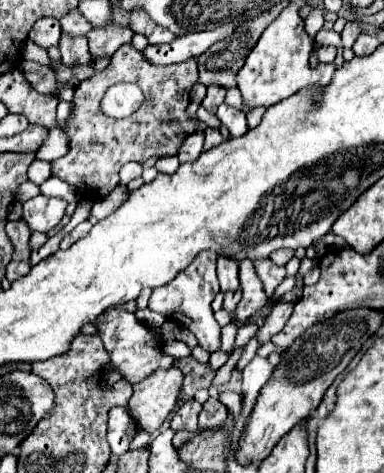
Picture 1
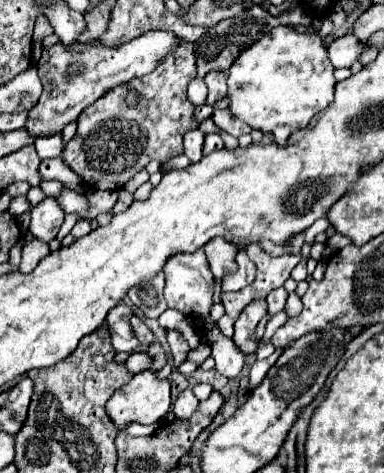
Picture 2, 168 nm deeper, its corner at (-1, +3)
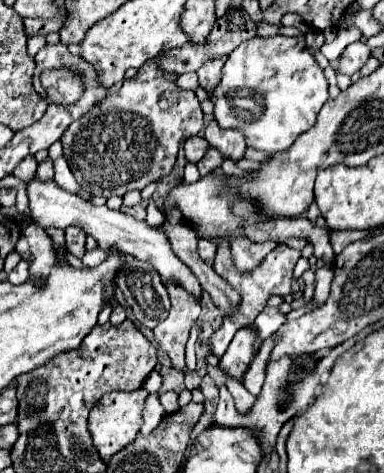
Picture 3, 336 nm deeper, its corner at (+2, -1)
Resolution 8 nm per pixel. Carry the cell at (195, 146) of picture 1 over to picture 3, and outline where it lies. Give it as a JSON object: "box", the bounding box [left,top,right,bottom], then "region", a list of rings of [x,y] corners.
{"box":[184,136,210,162],"region":[[[202,136],[188,138],[186,144],[184,144],[184,152],[186,152],[188,162],[198,162],[206,154],[208,148],[210,148],[210,144],[208,144],[206,138],[202,138]]]}

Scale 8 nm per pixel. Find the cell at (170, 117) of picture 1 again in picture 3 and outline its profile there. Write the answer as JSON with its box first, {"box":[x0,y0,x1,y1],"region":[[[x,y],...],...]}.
{"box":[62,58,204,196],"region":[[[156,58],[148,60],[134,78],[124,80],[118,92],[106,96],[102,104],[96,104],[82,116],[82,120],[76,120],[70,124],[68,132],[62,136],[62,148],[64,158],[78,180],[80,188],[90,192],[92,196],[124,196],[128,190],[142,190],[150,182],[160,180],[162,176],[168,176],[178,154],[178,146],[182,138],[190,138],[200,132],[204,126],[204,116],[198,104],[198,98],[192,90],[182,90],[174,84],[176,74],[168,74],[158,68]]]}

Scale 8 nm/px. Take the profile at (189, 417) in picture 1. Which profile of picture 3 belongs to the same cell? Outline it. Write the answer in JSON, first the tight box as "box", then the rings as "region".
{"box":[160,392,178,412],"region":[[[162,392],[160,394],[160,404],[164,406],[166,412],[176,412],[178,406],[178,394],[176,392]]]}

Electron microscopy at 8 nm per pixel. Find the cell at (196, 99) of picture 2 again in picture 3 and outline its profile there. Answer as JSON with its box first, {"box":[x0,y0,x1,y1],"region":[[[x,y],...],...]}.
{"box":[176,72,199,91],"region":[[[196,72],[179,75],[176,79],[176,85],[182,89],[196,91],[199,87],[198,76]]]}

